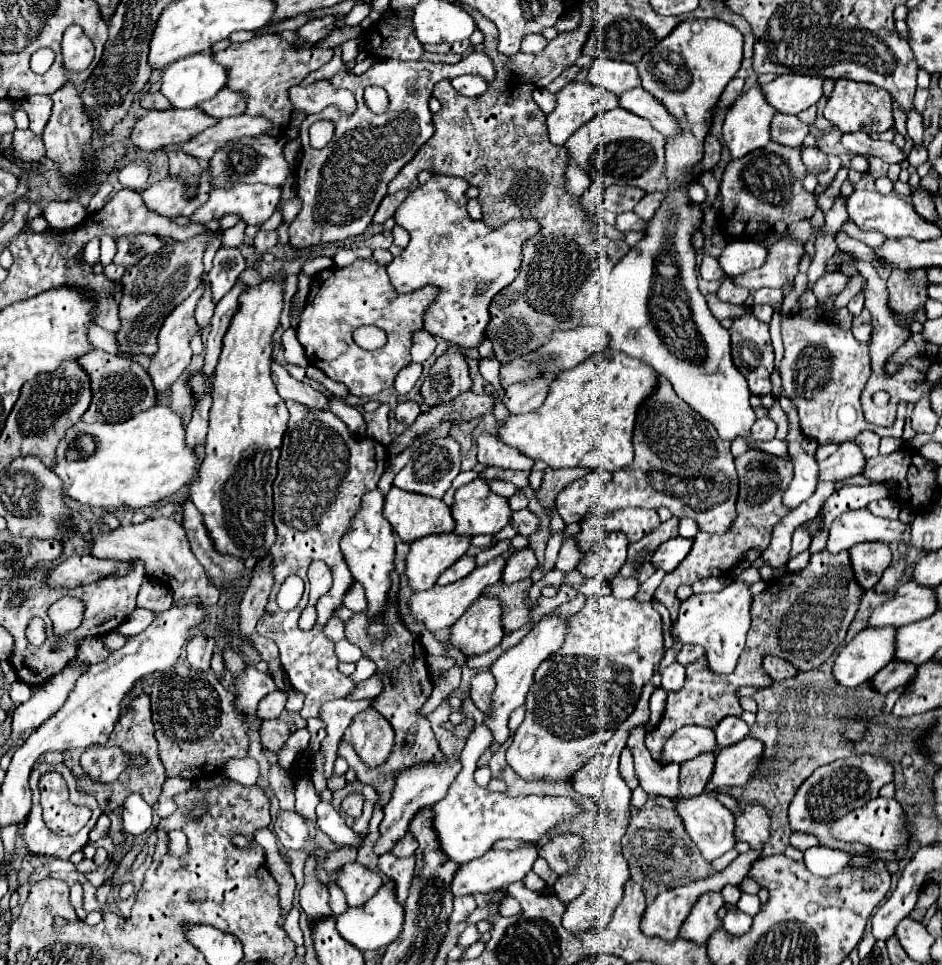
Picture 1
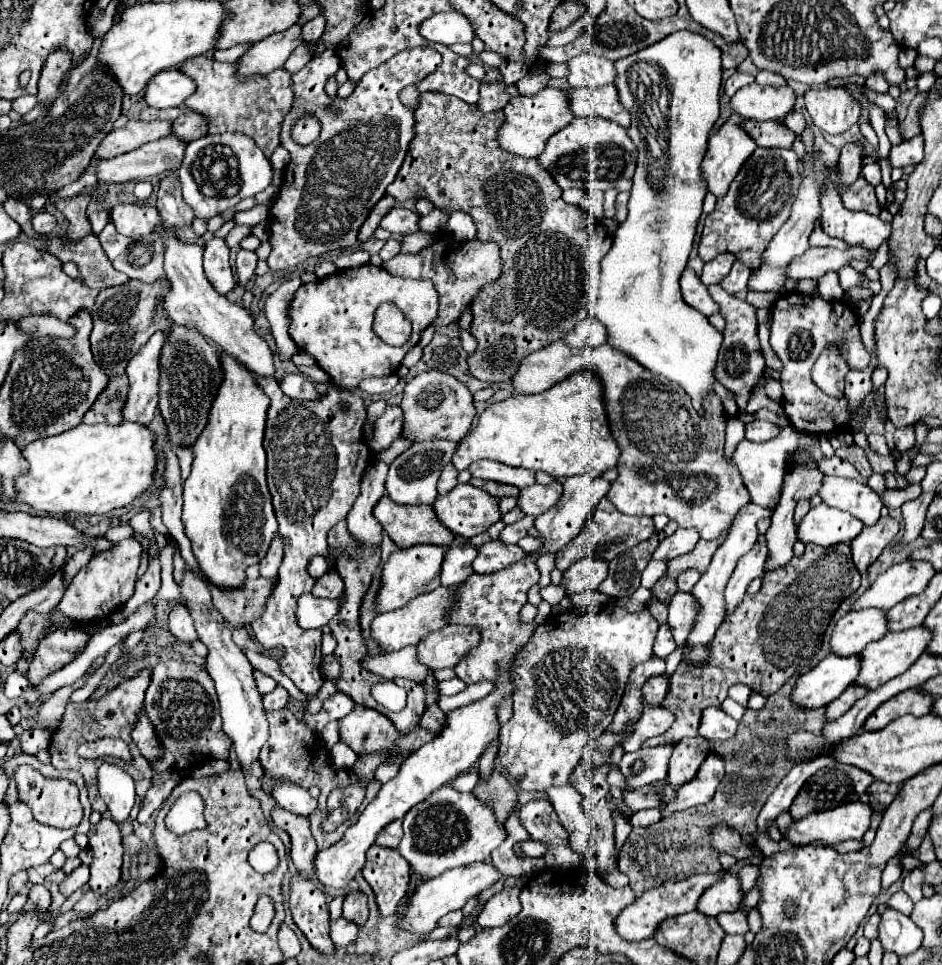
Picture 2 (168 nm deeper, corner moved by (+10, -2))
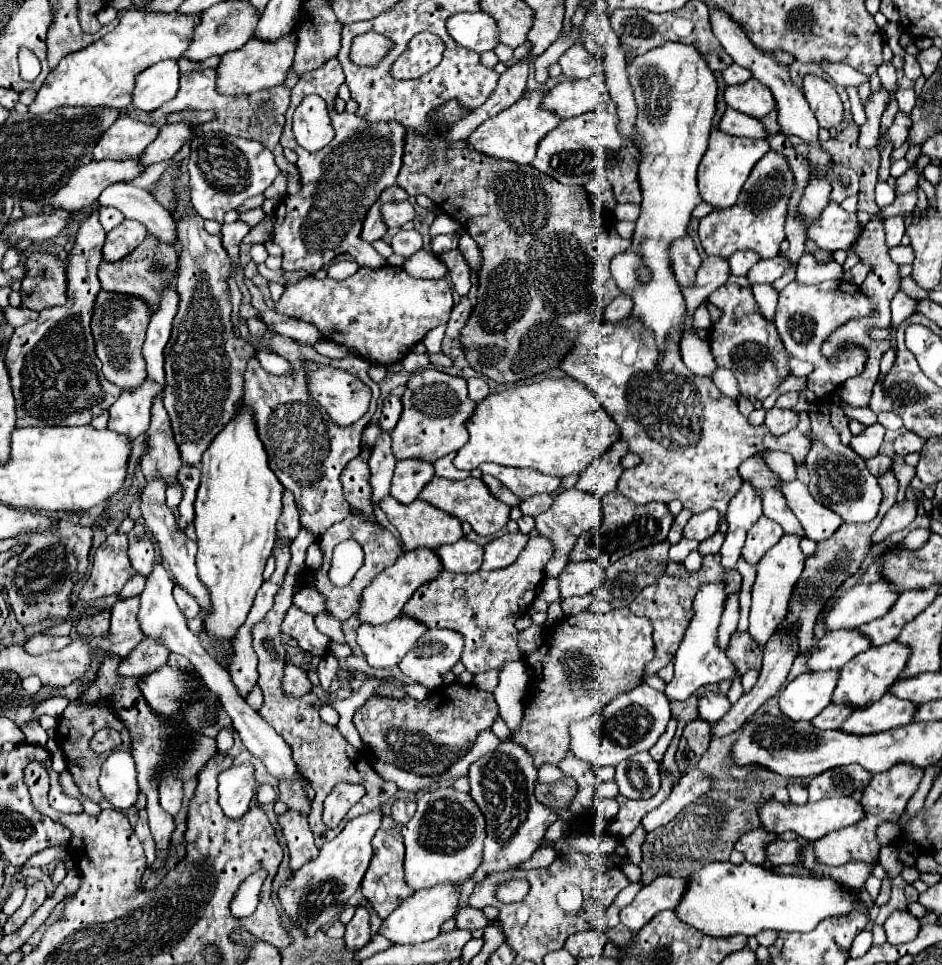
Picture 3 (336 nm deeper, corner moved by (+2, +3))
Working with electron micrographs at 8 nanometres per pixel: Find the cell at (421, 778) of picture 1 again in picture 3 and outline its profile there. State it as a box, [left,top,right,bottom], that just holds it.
[278,809,382,933]

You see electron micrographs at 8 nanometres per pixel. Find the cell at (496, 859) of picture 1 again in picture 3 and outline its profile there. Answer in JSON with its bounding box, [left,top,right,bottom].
[380,883,460,943]

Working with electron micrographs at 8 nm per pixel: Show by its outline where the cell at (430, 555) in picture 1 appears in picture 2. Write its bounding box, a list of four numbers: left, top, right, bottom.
[374,546,444,612]

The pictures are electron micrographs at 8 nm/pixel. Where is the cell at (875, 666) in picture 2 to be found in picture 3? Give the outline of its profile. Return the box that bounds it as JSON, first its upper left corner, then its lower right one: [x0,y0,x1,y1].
[832,641,912,707]

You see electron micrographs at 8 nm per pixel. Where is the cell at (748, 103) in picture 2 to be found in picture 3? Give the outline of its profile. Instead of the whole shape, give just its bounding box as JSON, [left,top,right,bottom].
[724,79,776,117]

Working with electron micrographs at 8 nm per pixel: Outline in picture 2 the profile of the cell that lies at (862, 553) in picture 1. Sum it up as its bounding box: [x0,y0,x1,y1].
[852,518,900,574]

